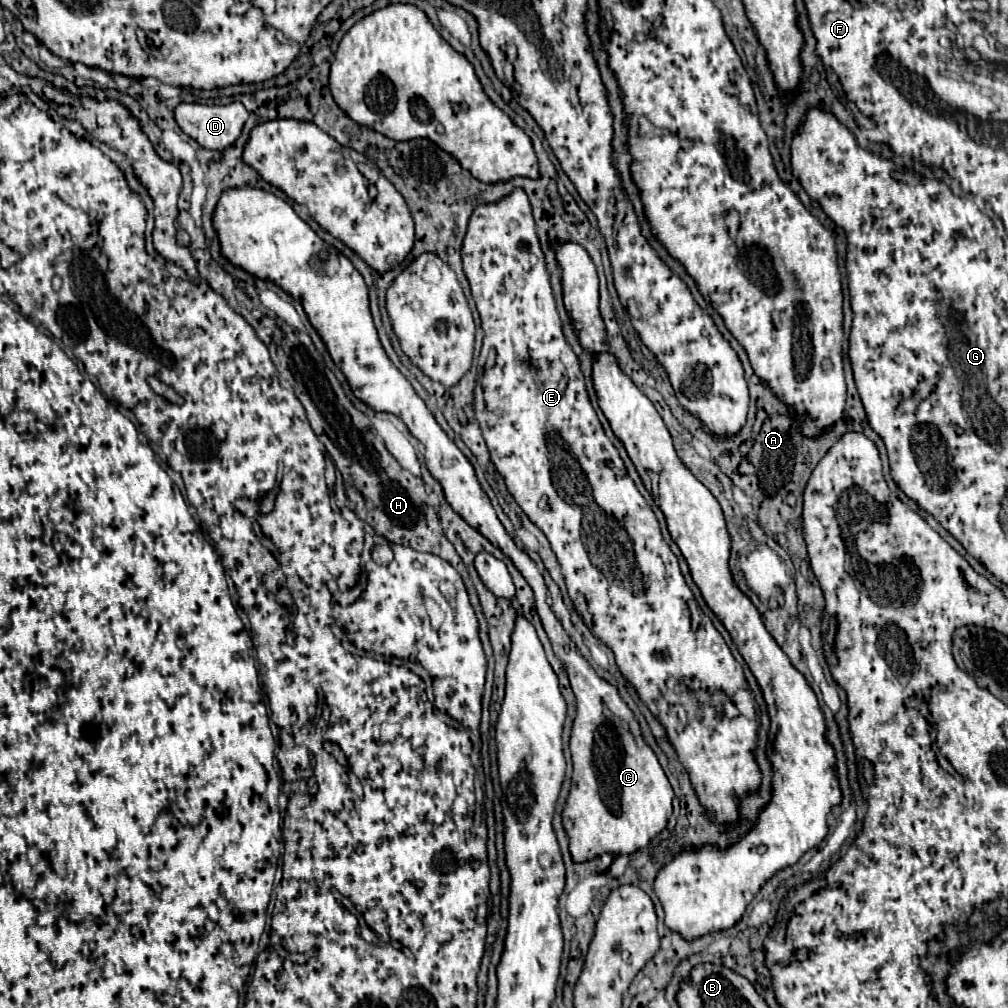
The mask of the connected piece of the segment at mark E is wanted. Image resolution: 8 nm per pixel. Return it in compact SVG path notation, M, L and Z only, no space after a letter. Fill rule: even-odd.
M514 188L508 196L496 200L496 202L488 202L488 204L480 204L474 208L470 220L468 220L468 230L462 242L462 250L460 250L462 262L464 262L464 274L470 282L472 288L472 298L476 302L478 314L480 314L480 324L484 330L484 344L482 344L482 352L480 352L480 370L482 370L482 392L484 392L484 408L476 410L476 420L480 424L482 436L488 444L490 450L490 458L496 466L496 470L502 474L502 478L506 480L508 492L514 496L516 504L524 510L524 514L546 534L560 566L562 566L562 574L566 580L566 588L568 588L568 596L574 604L574 610L582 616L584 624L590 628L590 632L602 640L616 658L616 664L622 672L622 676L636 688L640 700L650 708L650 712L660 720L660 724L664 726L670 744L674 746L678 760L682 762L682 766L686 768L690 782L696 790L696 796L702 804L702 808L706 810L706 816L710 816L716 824L722 824L724 828L730 828L732 824L736 824L736 820L740 818L738 814L738 806L740 800L758 792L760 784L762 784L762 772L758 768L754 750L756 750L756 742L758 742L758 722L756 720L748 720L746 716L742 716L738 712L738 708L732 702L732 696L740 690L740 688L748 688L748 682L744 678L744 670L742 666L734 660L728 644L724 642L722 634L714 628L714 624L710 622L710 626L702 624L692 630L692 612L688 602L695 600L692 590L688 588L680 566L678 566L678 558L674 556L674 552L670 550L670 546L664 542L662 534L660 534L660 526L658 526L658 518L654 516L652 508L648 506L648 502L644 500L644 496L638 492L638 488L634 486L632 478L628 476L624 462L618 454L618 450L614 448L614 444L608 440L608 436L604 434L604 428L590 404L590 396L586 392L586 384L584 384L584 374L580 370L580 360L574 354L572 346L566 342L566 336L562 332L562 322L556 310L556 302L554 302L554 292L552 292L552 284L550 284L550 276L546 270L546 258L544 252L540 248L540 240L536 234L536 224L534 224L534 216L532 216L532 208L530 208L530 200L526 196L526 192L522 188ZM490 352L496 352L496 364L492 368L486 368L486 358ZM670 684L686 684L684 694L680 698L680 702L670 706L670 700L666 700L666 694L670 692Z

